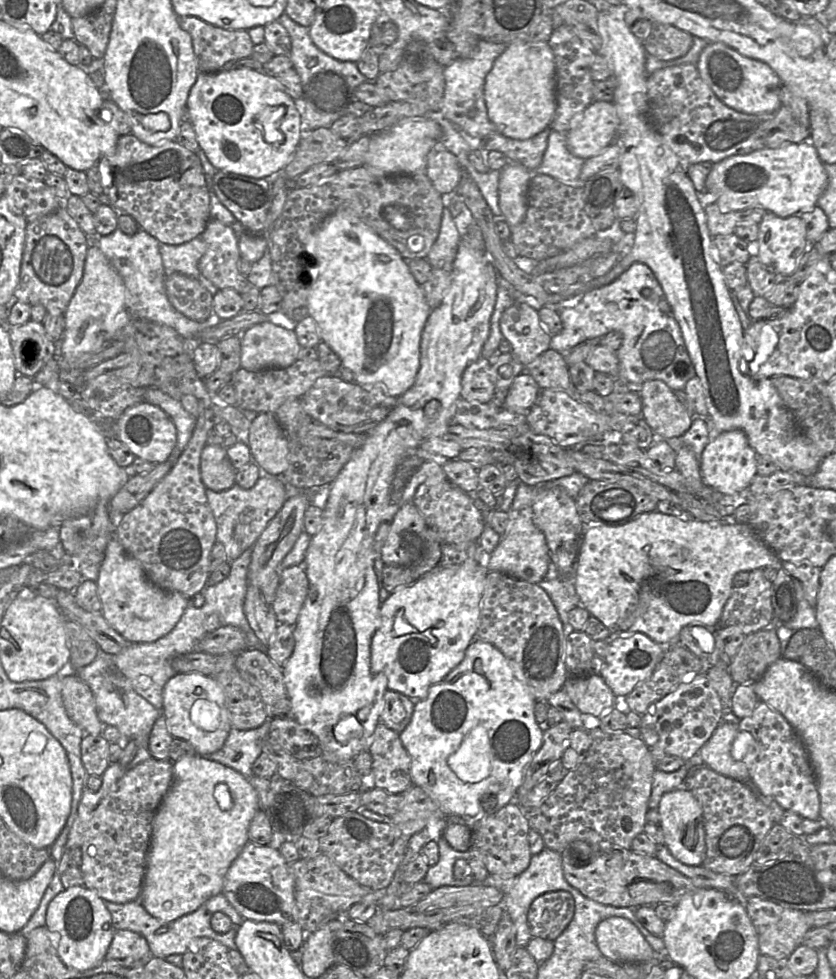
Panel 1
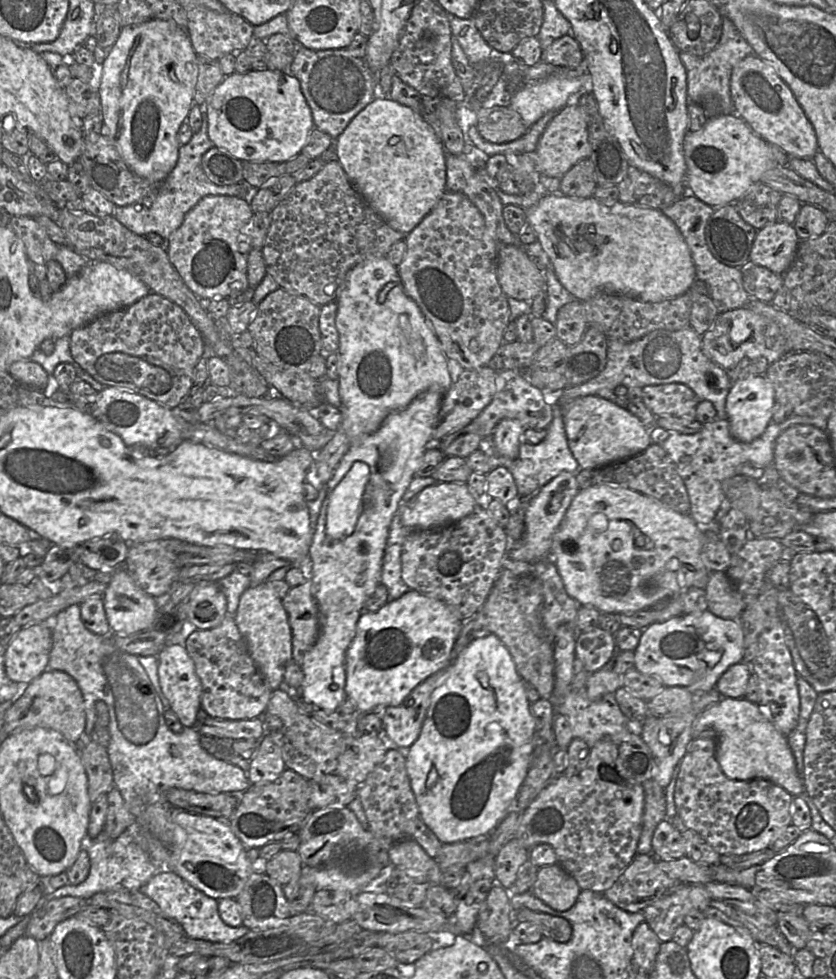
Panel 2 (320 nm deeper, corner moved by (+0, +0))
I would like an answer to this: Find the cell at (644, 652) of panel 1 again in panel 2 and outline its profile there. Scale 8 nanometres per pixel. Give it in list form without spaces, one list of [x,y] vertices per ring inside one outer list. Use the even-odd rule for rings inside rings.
[[[708,609],[645,628],[634,650],[634,667],[657,677],[664,686],[682,686],[690,692],[716,688],[721,675],[733,664],[743,662],[744,636],[739,619],[723,619]]]

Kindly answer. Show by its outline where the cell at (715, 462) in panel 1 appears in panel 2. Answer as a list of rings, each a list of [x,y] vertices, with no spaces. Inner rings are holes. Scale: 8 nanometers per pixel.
[[[765,375],[734,382],[726,401],[732,436],[745,443],[761,436],[772,421],[775,402],[774,387]]]

